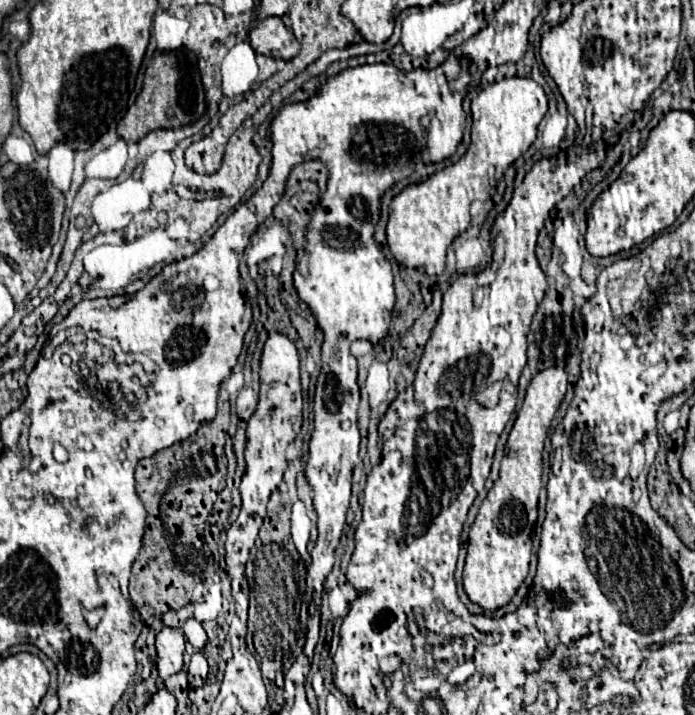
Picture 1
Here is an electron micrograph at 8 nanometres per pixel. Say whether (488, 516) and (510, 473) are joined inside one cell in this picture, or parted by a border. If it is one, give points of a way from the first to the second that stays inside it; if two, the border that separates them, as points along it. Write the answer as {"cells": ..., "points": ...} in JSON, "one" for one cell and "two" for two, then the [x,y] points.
{"cells":"one","points":[[499,496]]}

